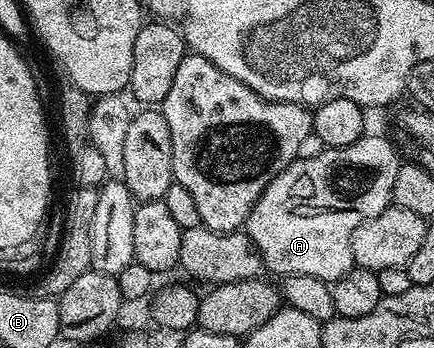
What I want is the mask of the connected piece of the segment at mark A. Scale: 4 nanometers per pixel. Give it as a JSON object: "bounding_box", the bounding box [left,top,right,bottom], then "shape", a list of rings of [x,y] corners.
{"bounding_box":[246,132,402,284],"shape":[[[372,132],[365,133],[363,138],[349,146],[337,150],[324,148],[319,152],[321,154],[312,154],[309,158],[297,158],[265,188],[248,213],[246,233],[260,253],[265,271],[273,270],[279,276],[318,276],[318,280],[331,284],[354,265],[350,252],[352,233],[366,220],[374,220],[374,216],[392,206],[394,176],[398,176],[402,157],[392,147],[390,139],[379,138]]]}

